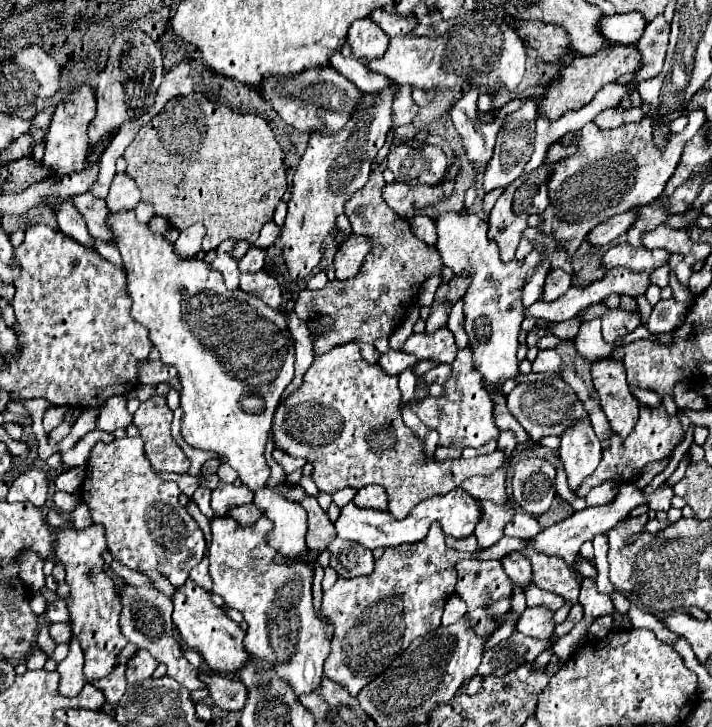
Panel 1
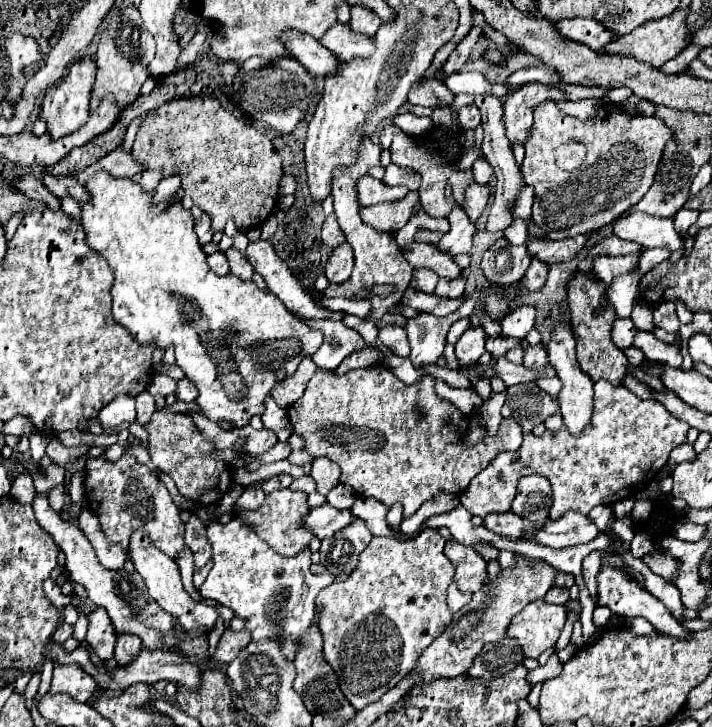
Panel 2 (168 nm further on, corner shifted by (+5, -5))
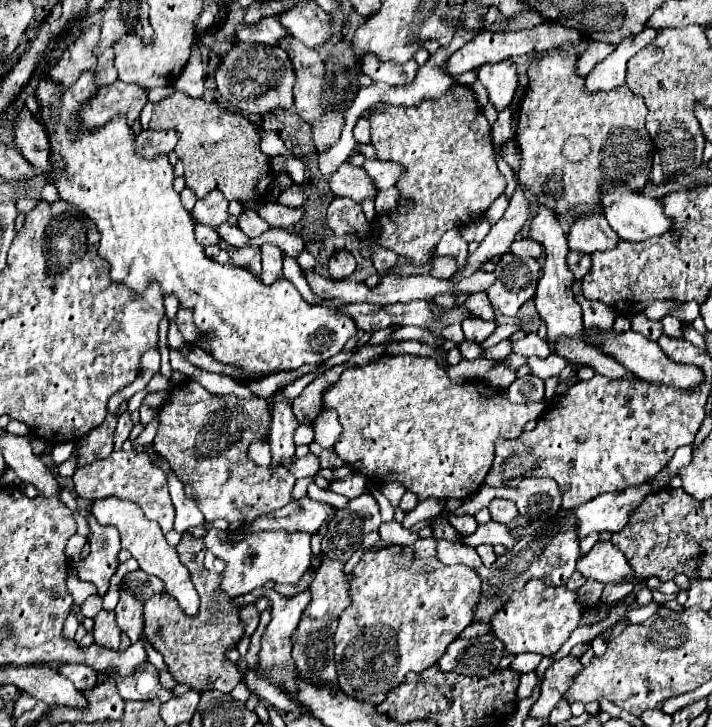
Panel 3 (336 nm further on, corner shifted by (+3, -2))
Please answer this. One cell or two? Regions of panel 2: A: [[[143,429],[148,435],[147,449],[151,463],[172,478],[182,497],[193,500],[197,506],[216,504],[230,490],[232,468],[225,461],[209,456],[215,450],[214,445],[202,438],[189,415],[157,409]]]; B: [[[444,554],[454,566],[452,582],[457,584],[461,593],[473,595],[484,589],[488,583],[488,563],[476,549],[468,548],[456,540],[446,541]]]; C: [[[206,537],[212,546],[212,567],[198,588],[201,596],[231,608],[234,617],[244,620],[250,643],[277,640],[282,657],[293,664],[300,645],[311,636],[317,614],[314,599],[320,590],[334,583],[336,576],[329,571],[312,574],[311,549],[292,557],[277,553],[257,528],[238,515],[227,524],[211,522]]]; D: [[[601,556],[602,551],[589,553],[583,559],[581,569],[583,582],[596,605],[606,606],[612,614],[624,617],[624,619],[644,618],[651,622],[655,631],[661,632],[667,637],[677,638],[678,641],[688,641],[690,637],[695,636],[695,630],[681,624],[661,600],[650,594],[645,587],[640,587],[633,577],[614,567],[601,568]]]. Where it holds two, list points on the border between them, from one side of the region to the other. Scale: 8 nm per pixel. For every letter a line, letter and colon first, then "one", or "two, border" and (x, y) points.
A: one
B: one
C: one
D: two, border (602, 568), (596, 576), (598, 603)

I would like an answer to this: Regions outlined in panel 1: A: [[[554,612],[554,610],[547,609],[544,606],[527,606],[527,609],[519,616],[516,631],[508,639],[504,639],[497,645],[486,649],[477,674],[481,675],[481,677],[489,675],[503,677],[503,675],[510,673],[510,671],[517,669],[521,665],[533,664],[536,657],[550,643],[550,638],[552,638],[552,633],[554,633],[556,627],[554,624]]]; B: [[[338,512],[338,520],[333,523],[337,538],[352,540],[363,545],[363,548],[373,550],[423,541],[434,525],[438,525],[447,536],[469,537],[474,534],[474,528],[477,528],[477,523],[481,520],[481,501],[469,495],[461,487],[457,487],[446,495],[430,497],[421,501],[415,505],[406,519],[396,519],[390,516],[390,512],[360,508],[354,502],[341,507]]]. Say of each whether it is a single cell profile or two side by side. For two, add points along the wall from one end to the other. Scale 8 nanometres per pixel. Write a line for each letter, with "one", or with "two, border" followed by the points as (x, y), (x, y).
A: two, border (516, 630), (536, 639), (549, 640)
B: one

